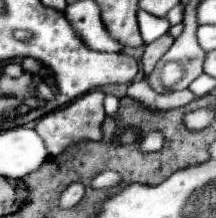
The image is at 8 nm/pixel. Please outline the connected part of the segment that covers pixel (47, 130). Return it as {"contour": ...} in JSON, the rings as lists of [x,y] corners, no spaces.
{"contour":[[[100,89],[92,90],[90,93],[78,97],[76,101],[72,101],[70,105],[64,105],[62,109],[56,109],[56,111],[52,111],[50,115],[44,115],[44,117],[40,117],[40,119],[36,121],[36,127],[34,127],[34,129],[36,129],[38,135],[44,139],[46,149],[48,149],[48,153],[50,153],[52,157],[58,155],[58,153],[62,153],[62,151],[64,151],[68,145],[72,145],[72,143],[86,141],[86,139],[98,141],[98,139],[102,137],[100,125],[102,125],[102,121],[104,121],[104,117],[106,117],[106,111],[104,111],[102,101],[104,101],[104,93],[102,93]]]}

